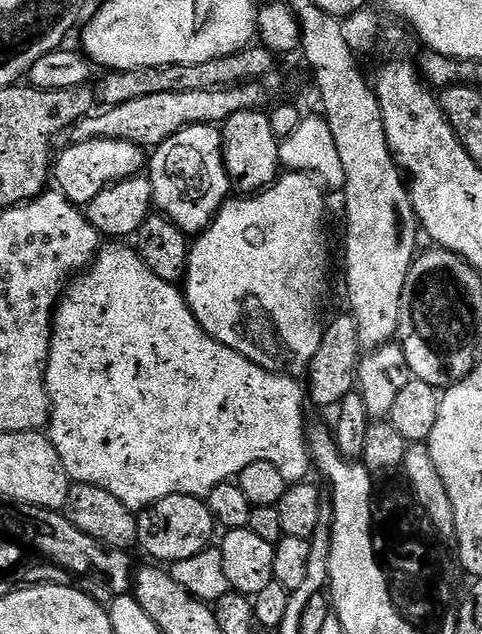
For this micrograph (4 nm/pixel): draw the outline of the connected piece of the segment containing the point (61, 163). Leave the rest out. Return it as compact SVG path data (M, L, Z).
M94 138L88 142L76 142L68 145L68 147L68 150L60 158L58 155L54 159L53 182L60 194L64 194L70 202L74 202L80 208L86 207L87 203L93 200L93 196L97 196L104 188L111 186L114 182L136 177L142 171L139 169L142 166L144 169L145 166L144 147L133 144L132 142L126 142L120 138Z

